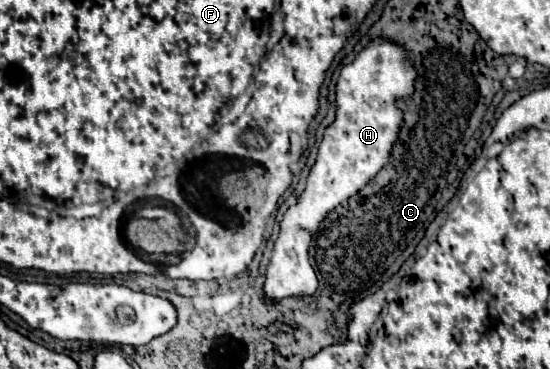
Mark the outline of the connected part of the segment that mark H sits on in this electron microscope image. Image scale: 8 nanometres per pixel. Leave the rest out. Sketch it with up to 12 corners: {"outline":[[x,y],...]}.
{"outline":[[408,53],[342,67],[300,203],[280,221],[266,301],[314,295],[318,223],[388,163],[414,91]]}

